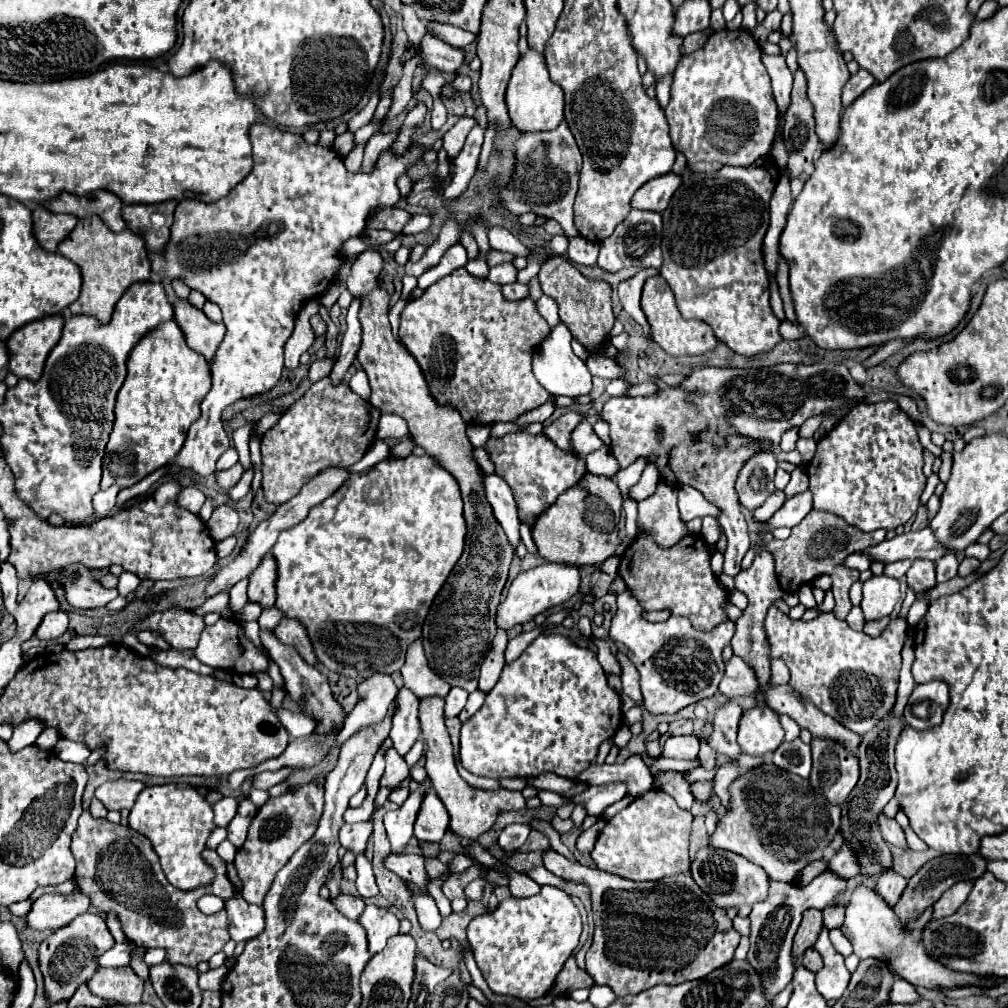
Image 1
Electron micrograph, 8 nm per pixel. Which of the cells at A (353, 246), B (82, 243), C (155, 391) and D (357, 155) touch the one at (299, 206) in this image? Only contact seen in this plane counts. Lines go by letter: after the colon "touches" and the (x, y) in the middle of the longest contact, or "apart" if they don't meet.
A: touches (342, 245)
B: touches (151, 264)
C: touches (200, 412)
D: touches (348, 169)

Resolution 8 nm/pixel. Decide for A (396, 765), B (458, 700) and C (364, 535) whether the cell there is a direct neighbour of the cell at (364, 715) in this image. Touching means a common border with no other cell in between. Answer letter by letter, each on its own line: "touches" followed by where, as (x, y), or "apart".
A: apart
B: apart
C: touches (374, 674)

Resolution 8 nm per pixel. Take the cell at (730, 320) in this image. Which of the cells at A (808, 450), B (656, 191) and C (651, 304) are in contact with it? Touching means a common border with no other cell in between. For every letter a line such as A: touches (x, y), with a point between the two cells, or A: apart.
A: apart
B: touches (673, 195)
C: touches (680, 312)

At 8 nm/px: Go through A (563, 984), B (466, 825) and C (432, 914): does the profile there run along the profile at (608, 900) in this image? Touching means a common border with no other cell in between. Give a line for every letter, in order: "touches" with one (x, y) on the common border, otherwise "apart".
A: touches (590, 975)
B: apart
C: apart

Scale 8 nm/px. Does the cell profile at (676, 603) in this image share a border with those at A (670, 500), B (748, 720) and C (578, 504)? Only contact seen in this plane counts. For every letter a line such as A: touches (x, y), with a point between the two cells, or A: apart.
A: touches (658, 543)
B: apart
C: touches (626, 548)

